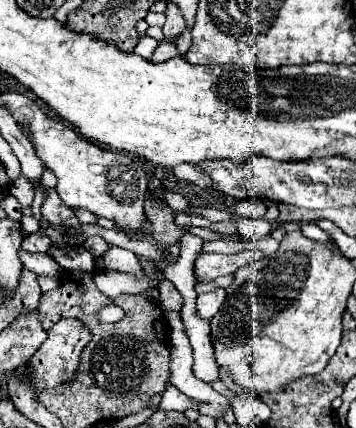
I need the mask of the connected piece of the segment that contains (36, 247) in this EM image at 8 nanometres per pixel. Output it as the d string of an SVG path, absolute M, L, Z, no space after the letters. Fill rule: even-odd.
M40 230L34 232L34 234L28 234L22 242L22 248L28 250L28 252L46 252L50 246L52 246L50 238L46 234L42 234Z

